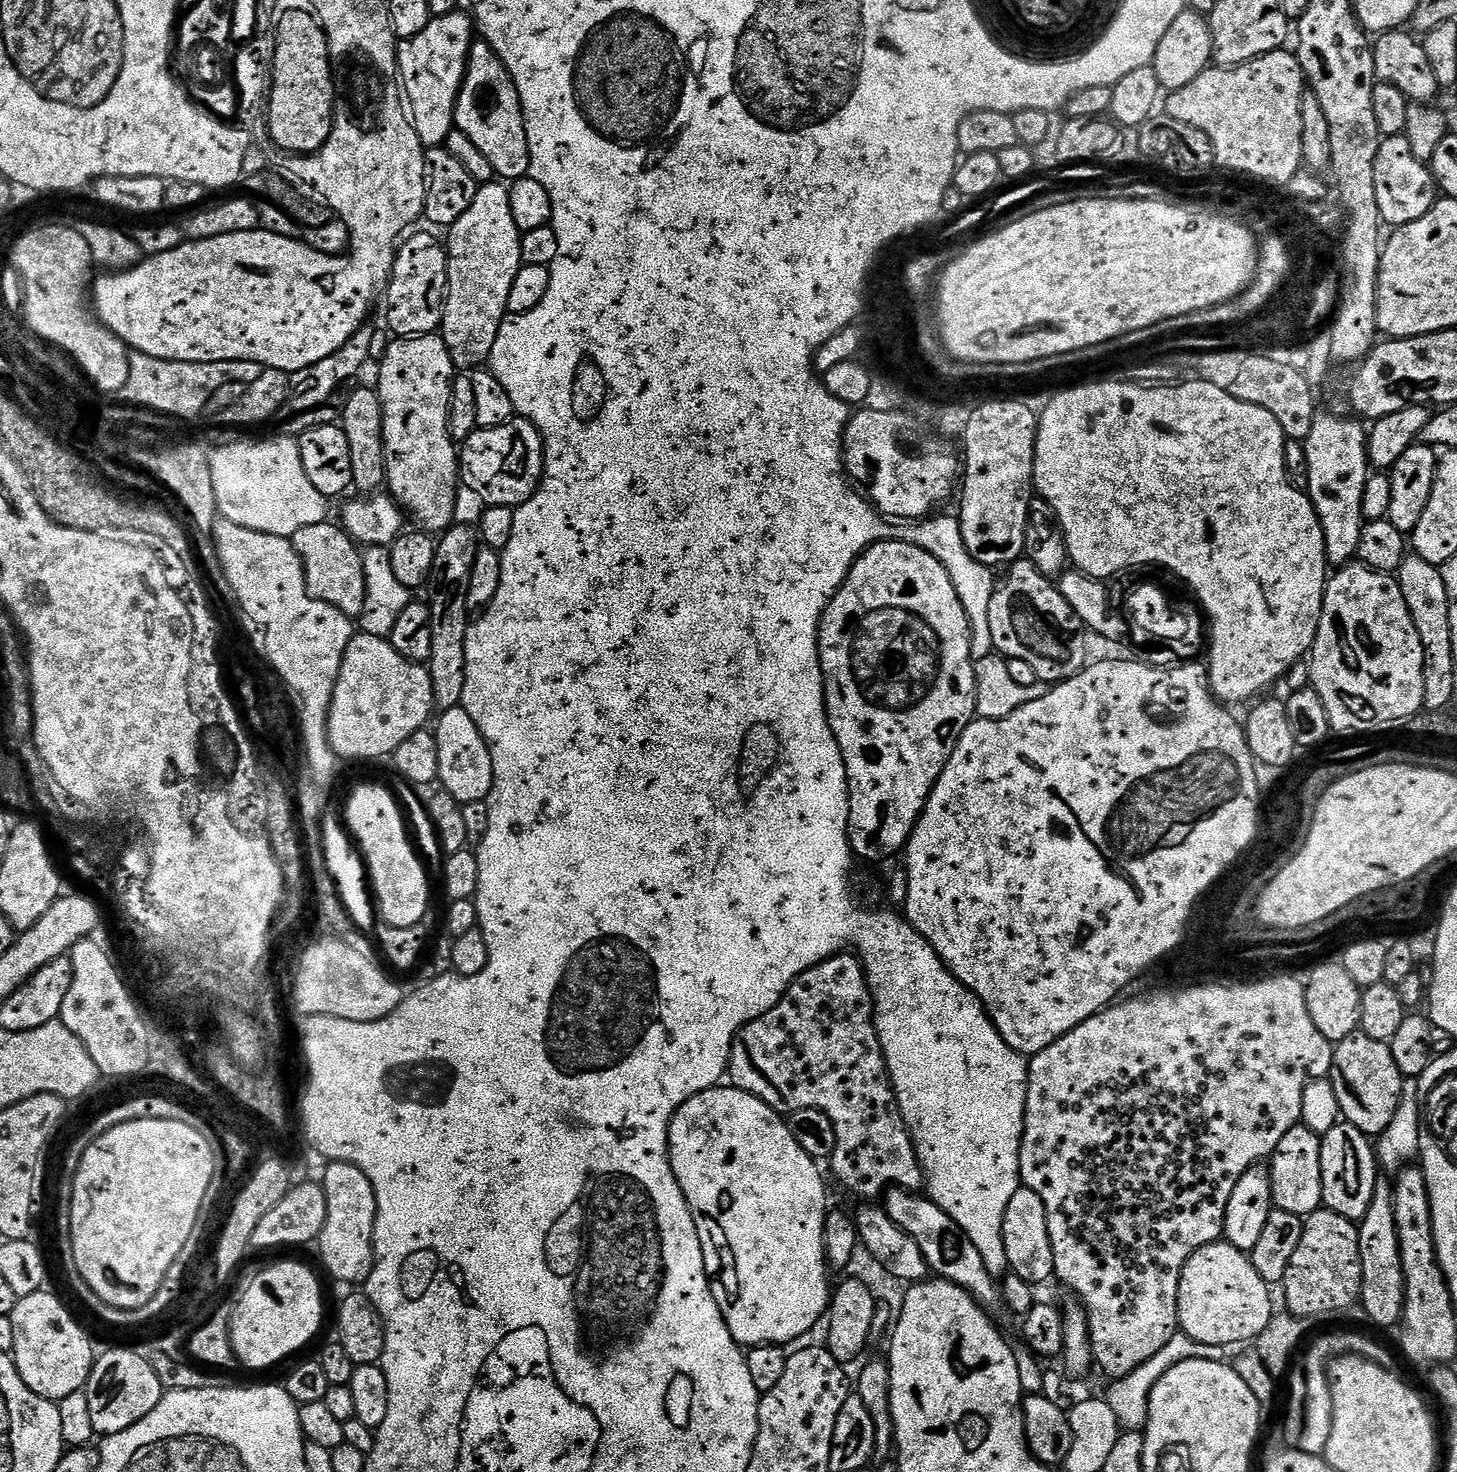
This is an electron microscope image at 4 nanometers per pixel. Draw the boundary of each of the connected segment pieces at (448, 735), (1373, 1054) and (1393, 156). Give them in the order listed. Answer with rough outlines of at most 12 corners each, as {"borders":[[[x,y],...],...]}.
{"borders":[[[464,708],[440,712],[438,780],[459,804],[487,801],[492,750]],[[1359,1030],[1335,1041],[1341,1117],[1380,1137],[1406,1079],[1391,1043]],[[1405,135],[1374,160],[1380,219],[1397,228],[1438,199],[1431,169]]]}

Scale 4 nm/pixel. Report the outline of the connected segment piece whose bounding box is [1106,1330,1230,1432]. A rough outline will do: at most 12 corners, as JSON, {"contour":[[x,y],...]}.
{"contour":[[1174,1338],[1138,1370],[1111,1381],[1106,1399],[1121,1429],[1148,1426],[1150,1394],[1166,1370],[1227,1361],[1228,1348]]}

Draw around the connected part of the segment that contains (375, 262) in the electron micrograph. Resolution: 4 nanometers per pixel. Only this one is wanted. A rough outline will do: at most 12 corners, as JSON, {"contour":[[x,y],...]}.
{"contour":[[282,234],[188,240],[91,281],[133,353],[291,374],[365,327],[401,240],[350,240],[328,300]]}

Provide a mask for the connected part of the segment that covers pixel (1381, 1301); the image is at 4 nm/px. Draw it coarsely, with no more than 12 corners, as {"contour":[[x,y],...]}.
{"contour":[[1377,1177],[1358,1226],[1359,1301],[1395,1327],[1404,1275],[1393,1187]]}

